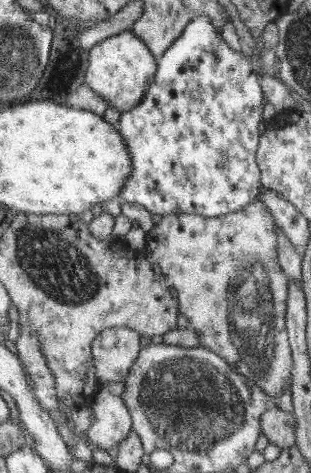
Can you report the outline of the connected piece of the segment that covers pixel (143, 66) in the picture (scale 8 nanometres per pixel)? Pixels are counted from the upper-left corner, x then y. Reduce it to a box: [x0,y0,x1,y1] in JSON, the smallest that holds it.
[86,30,159,113]

